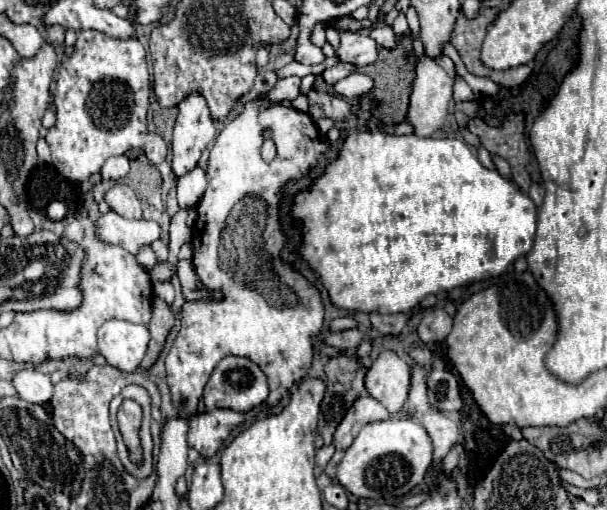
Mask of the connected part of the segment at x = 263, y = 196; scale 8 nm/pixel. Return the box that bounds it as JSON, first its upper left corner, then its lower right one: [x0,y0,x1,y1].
[165,99,329,457]

